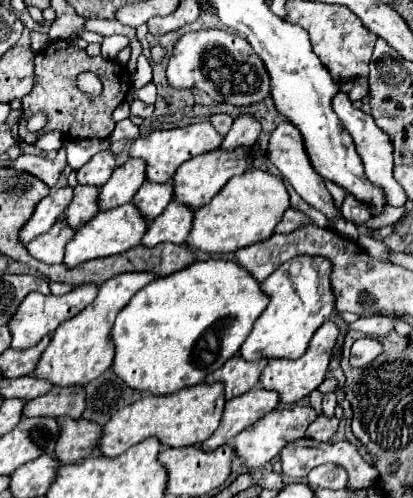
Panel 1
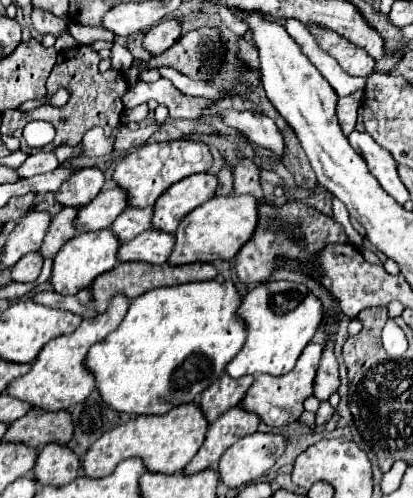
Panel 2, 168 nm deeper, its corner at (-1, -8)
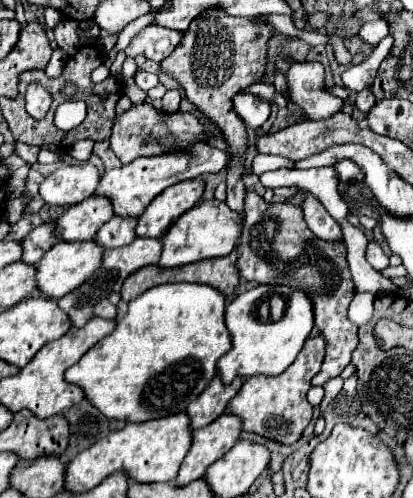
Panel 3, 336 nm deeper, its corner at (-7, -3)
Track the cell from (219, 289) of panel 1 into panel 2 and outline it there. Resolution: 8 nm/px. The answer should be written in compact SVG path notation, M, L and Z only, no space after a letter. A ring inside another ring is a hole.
M206 280L206 282L188 282L188 284L182 284L182 286L170 286L170 288L156 288L156 290L150 290L138 298L134 298L130 302L130 308L128 308L128 314L124 316L124 320L120 322L120 326L110 334L106 336L106 340L94 344L86 356L86 364L90 368L90 372L96 376L96 388L100 390L102 398L118 408L118 412L128 412L128 414L166 414L168 410L172 410L174 406L178 404L186 404L186 402L194 402L200 392L204 392L218 376L224 374L224 368L226 364L240 352L242 344L246 342L246 324L242 322L242 318L238 316L238 306L242 302L242 296L238 292L238 288L234 286L232 280Z

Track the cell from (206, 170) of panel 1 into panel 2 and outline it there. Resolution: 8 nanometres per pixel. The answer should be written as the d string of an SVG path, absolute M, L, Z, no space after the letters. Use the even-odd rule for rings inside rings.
M208 172L192 174L178 184L172 184L154 204L152 226L164 232L174 232L188 212L216 196L216 188L218 178Z

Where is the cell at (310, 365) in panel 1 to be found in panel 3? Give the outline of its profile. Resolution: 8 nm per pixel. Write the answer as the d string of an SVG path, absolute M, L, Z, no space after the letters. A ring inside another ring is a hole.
M322 335L308 337L296 361L282 375L278 377L258 375L258 377L246 379L240 391L236 393L236 397L228 403L226 411L240 417L244 427L242 431L256 433L260 437L272 439L282 445L296 443L312 419L314 407L306 401L306 391L310 389L312 377L320 371L320 365L324 361L324 349L326 349L326 341Z

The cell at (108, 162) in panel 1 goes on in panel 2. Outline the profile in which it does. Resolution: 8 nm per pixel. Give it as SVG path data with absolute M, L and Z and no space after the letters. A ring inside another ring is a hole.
M96 166L78 170L62 188L56 198L64 206L86 206L90 200L98 196L104 186L104 172Z

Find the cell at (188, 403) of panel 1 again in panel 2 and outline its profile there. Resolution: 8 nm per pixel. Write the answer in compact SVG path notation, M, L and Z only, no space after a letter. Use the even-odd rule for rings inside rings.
M196 402L182 404L172 408L170 412L162 416L152 416L152 414L142 414L126 424L120 424L106 434L102 434L88 450L84 458L84 474L92 478L102 478L114 472L114 468L126 460L126 458L142 458L146 464L146 470L150 472L164 472L164 474L174 474L182 472L186 464L194 458L194 454L200 450L206 430L208 430L208 420L202 416L202 408Z

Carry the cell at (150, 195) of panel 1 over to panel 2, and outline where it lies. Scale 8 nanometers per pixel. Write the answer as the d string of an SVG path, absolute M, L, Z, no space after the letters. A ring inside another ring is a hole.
M128 206L112 224L112 232L118 236L120 242L128 242L130 238L136 238L140 232L148 230L152 226L154 218L154 208L134 208Z

